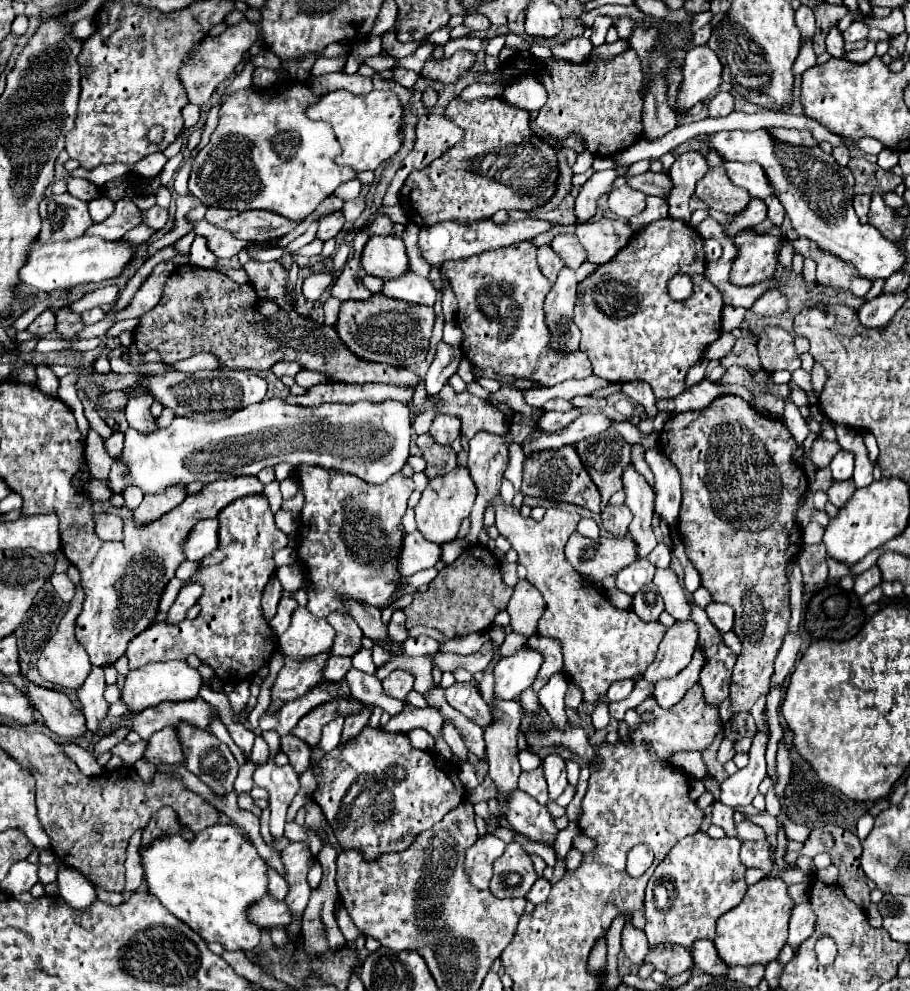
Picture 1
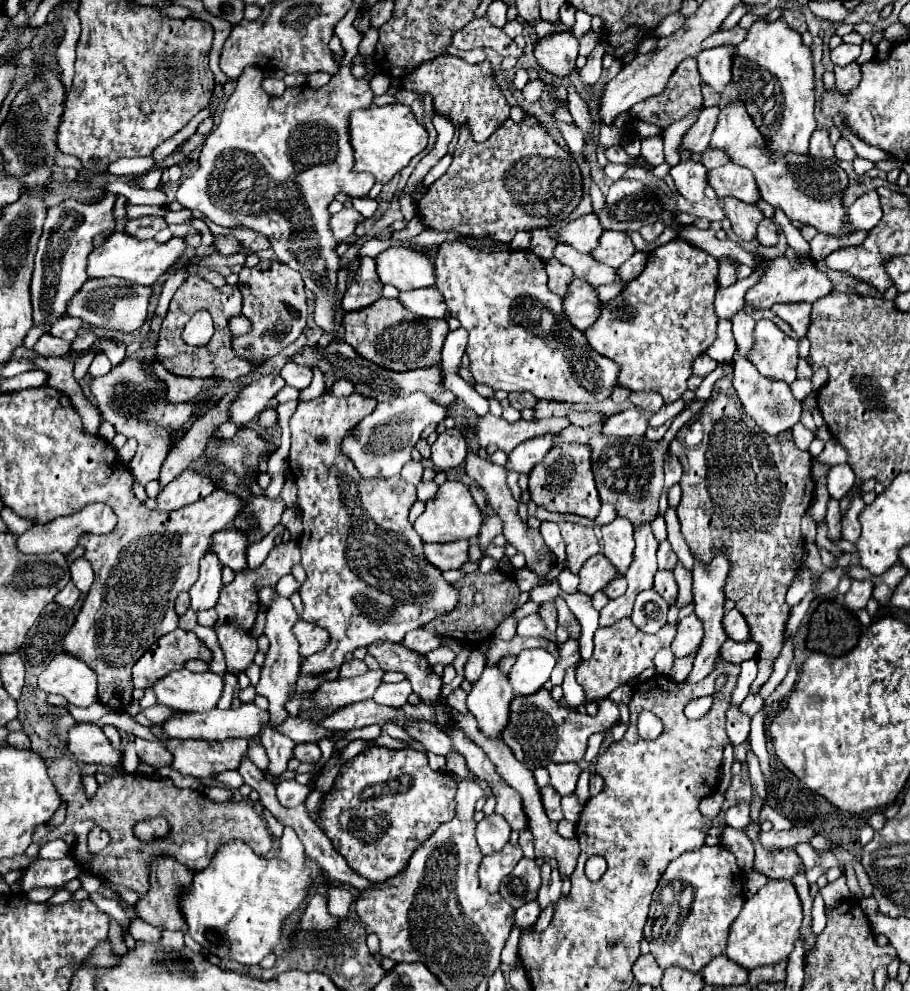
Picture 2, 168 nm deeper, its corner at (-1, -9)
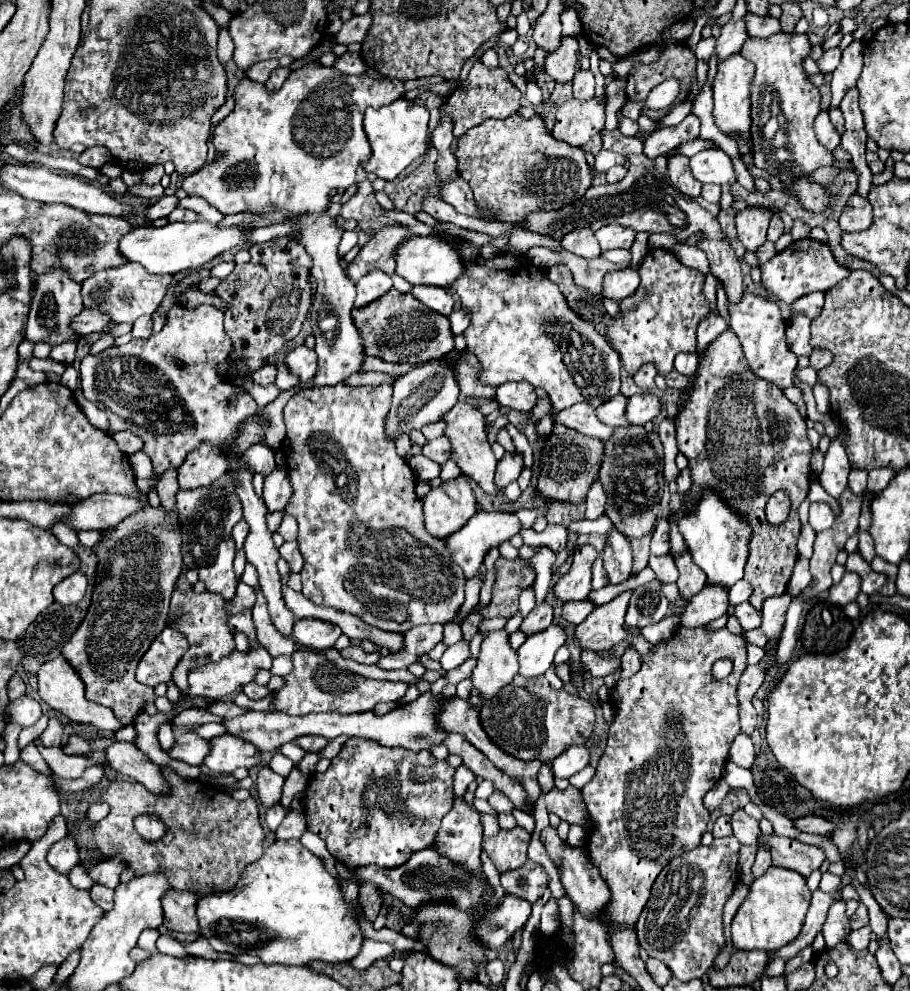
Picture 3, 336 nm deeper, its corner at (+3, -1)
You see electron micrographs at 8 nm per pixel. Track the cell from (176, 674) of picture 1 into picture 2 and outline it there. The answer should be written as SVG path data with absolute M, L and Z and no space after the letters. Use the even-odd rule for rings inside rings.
M188 669L172 671L164 679L156 681L152 687L158 695L158 703L178 709L178 705L186 705L178 711L196 711L206 713L216 707L218 699L224 691L224 675L214 671L192 673Z

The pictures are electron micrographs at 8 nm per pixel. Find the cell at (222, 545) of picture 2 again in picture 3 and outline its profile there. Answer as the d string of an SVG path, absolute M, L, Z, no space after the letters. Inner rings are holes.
M240 519L240 521L234 525L234 529L232 529L232 539L234 539L234 543L236 543L236 549L242 549L242 543L244 543L244 539L246 539L246 535L248 535L248 525Z

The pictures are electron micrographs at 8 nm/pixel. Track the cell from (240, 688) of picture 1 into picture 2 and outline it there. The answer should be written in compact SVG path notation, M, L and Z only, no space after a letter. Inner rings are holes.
M168 739L168 749L174 755L170 767L196 779L214 779L222 771L238 769L246 755L246 747L246 739L224 739L220 743L198 739Z

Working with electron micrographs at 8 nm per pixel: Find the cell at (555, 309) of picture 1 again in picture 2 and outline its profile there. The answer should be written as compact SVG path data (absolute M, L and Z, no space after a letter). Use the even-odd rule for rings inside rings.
M574 279L564 297L564 313L570 317L572 325L586 331L600 315L600 299L594 287L584 279Z

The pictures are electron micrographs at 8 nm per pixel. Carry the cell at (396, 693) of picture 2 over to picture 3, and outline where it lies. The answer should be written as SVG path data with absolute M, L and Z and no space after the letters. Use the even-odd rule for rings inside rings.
M298 651L292 655L294 669L290 675L286 675L286 685L276 691L276 701L270 709L278 709L288 715L308 715L318 711L336 711L336 713L360 713L360 711L372 711L376 703L396 703L404 697L408 683L404 681L378 681L378 679L366 679L354 673L344 673L344 669L336 667L334 663L326 661L316 651Z

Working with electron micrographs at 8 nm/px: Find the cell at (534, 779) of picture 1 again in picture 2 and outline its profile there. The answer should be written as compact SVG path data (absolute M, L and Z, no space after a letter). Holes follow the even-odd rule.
M544 787L542 789L542 803L546 809L546 815L550 817L550 821L562 821L564 813L560 809L560 795L556 795L556 791L552 787Z

